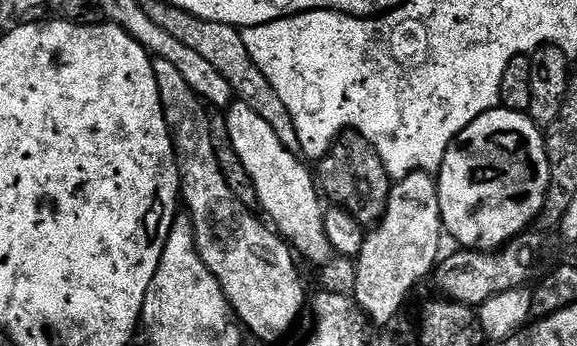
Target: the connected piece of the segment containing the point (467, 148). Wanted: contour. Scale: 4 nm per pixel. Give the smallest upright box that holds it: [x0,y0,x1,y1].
[436,111,551,252]

